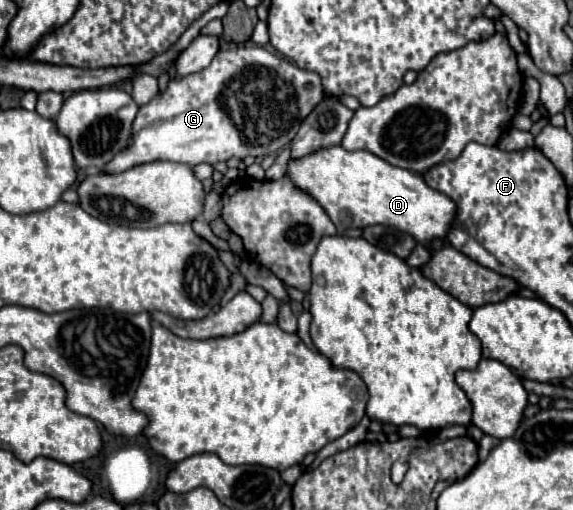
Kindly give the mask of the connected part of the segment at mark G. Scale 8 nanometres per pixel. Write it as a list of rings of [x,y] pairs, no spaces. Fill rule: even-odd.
[[[241,44],[219,50],[211,66],[183,78],[171,78],[163,92],[159,92],[151,102],[139,106],[139,112],[131,126],[133,144],[117,152],[103,166],[101,174],[121,174],[133,166],[157,160],[187,162],[189,166],[197,166],[201,162],[227,162],[233,156],[267,156],[285,148],[293,140],[297,126],[323,98],[325,90],[319,74],[295,66],[283,56],[265,50],[263,46]]]

